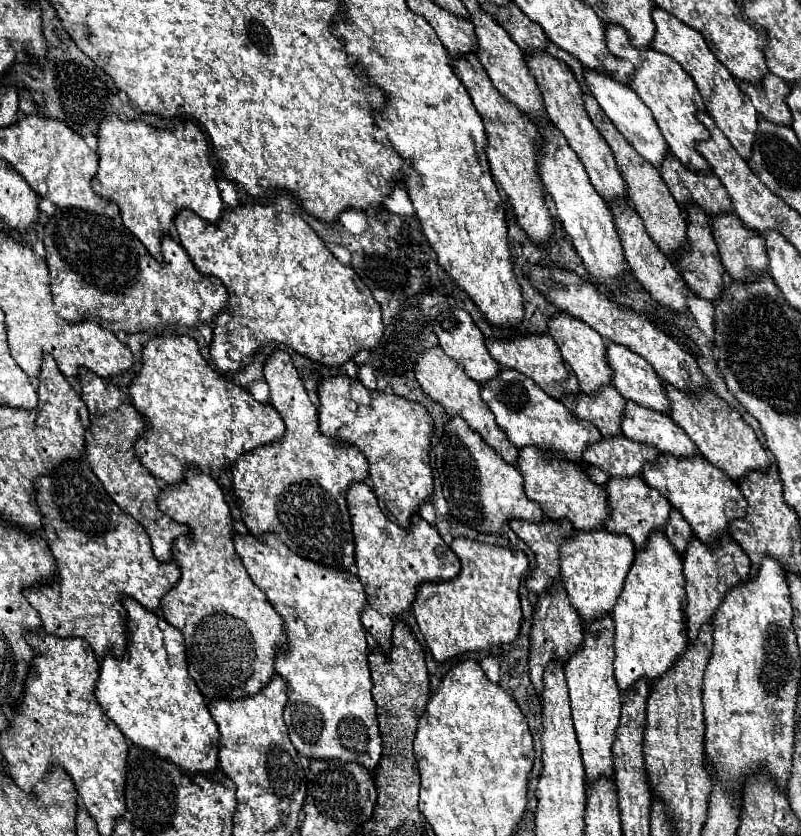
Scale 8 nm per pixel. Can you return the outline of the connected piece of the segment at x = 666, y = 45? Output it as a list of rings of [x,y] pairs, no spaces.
[[[659,7],[653,9],[651,17],[655,23],[655,37],[653,37],[651,49],[673,57],[693,77],[705,103],[705,110],[697,112],[697,119],[707,127],[710,132],[709,139],[721,151],[733,149],[743,159],[749,159],[753,135],[757,129],[757,111],[751,105],[749,97],[737,87],[735,77],[725,69],[725,65],[721,65],[721,61],[711,53],[705,39],[695,29],[687,27],[677,17],[673,17],[671,13],[667,13],[665,9],[659,9]]]

